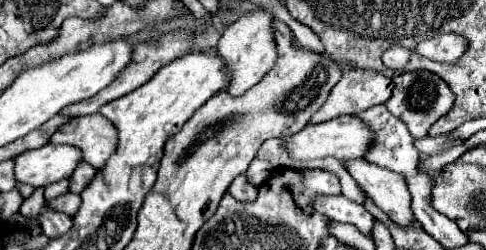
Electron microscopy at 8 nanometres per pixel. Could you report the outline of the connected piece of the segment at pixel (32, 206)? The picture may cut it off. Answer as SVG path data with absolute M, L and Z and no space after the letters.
M35 188L35 192L21 204L21 214L27 218L37 218L39 212L45 208L45 198L43 198L43 188Z

